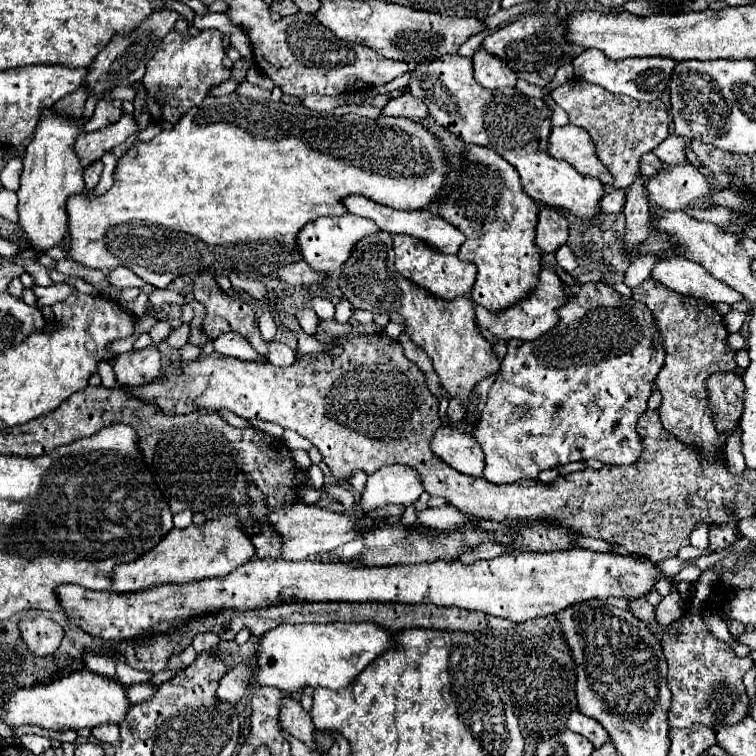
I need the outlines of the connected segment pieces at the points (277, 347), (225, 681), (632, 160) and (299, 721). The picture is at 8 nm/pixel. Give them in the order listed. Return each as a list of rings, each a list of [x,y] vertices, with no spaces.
[[[270,342],[268,346],[268,362],[274,366],[290,366],[292,364],[292,350],[282,342]]]
[[[246,664],[234,666],[220,680],[218,698],[224,700],[224,702],[228,702],[228,704],[236,704],[244,696],[244,692],[246,692],[252,676],[254,676],[254,668],[250,668]]]
[[[576,78],[552,90],[550,96],[568,114],[570,124],[580,126],[590,134],[600,162],[614,178],[614,188],[628,190],[634,184],[636,176],[640,176],[640,156],[644,152],[652,152],[668,136],[668,112],[662,100],[638,102],[622,94],[612,94],[598,84]]]
[[[284,698],[282,704],[280,704],[280,722],[282,722],[282,728],[288,730],[292,736],[296,736],[298,740],[302,740],[308,748],[314,750],[314,724],[312,724],[312,718],[310,718],[310,712],[306,712],[302,708],[302,704],[294,698]]]

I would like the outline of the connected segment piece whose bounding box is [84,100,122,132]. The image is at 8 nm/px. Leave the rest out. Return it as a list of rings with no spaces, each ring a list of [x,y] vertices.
[[[100,100],[96,104],[96,110],[94,110],[94,116],[84,124],[84,132],[96,132],[96,130],[102,130],[114,122],[118,122],[122,118],[122,110],[120,108],[114,108],[108,100]]]

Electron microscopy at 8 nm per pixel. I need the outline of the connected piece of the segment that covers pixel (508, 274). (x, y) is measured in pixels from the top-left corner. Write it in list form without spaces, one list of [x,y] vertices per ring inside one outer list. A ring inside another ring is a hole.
[[[468,146],[464,172],[460,180],[452,184],[450,194],[438,212],[466,234],[458,258],[472,262],[478,270],[472,290],[474,304],[484,306],[490,312],[502,312],[532,294],[538,286],[538,274],[542,268],[542,252],[534,244],[538,208],[524,192],[520,176],[512,164],[490,148]]]

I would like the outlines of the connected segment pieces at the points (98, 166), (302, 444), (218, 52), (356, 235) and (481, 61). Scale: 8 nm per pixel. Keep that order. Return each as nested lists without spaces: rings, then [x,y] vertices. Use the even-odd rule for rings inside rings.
[[[94,162],[92,166],[88,166],[84,170],[84,182],[86,182],[86,190],[94,190],[98,180],[100,180],[100,174],[102,174],[102,162]]]
[[[284,430],[284,442],[292,448],[292,450],[298,450],[298,448],[302,448],[302,450],[310,450],[310,442],[306,440],[306,438],[302,438],[300,434],[296,434],[294,430]]]
[[[202,30],[198,36],[180,36],[178,32],[168,32],[160,42],[160,48],[146,66],[142,78],[146,90],[146,110],[154,122],[176,124],[192,106],[198,106],[212,86],[218,86],[230,78],[230,70],[222,64],[224,60],[222,34],[218,30]]]
[[[344,214],[344,216],[336,216],[336,218],[318,218],[314,222],[308,222],[308,226],[302,228],[302,232],[298,234],[298,246],[304,256],[304,262],[308,262],[314,270],[334,272],[340,266],[344,266],[344,262],[352,254],[352,246],[356,246],[358,240],[362,240],[366,236],[374,236],[378,232],[380,232],[380,228],[372,220],[354,216],[354,214]]]
[[[482,48],[474,54],[474,78],[480,86],[488,90],[496,88],[506,88],[506,86],[516,86],[516,74],[500,62],[500,58],[488,56]]]

